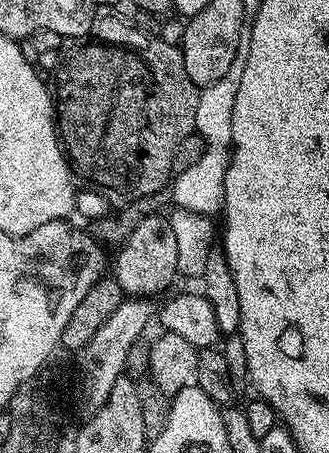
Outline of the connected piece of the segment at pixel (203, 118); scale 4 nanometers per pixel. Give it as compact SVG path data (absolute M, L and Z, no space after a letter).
M239 46L237 57L233 57L233 65L229 65L229 73L221 77L221 81L213 81L213 85L202 88L197 101L197 117L195 131L203 139L203 155L189 169L178 172L169 187L169 199L181 211L192 211L193 214L214 216L223 206L223 186L225 173L231 164L231 122L233 121L233 101L237 101L237 89L241 86L241 73L245 73L247 60L246 46Z

